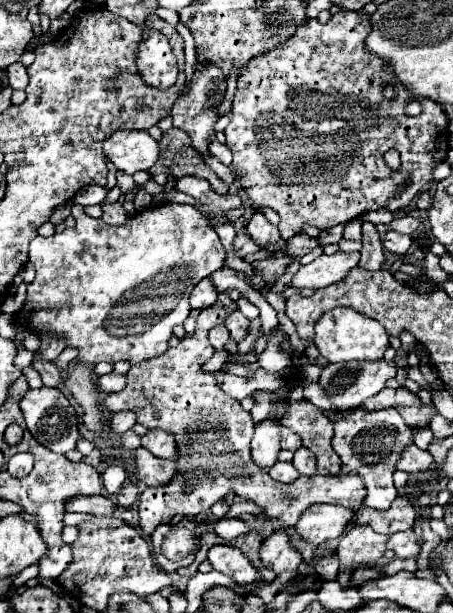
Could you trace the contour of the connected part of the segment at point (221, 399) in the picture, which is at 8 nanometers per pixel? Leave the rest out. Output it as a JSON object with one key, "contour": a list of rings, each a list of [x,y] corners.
{"contour":[[[226,293],[218,301],[200,311],[194,335],[184,337],[178,347],[168,349],[158,359],[132,365],[126,375],[126,389],[106,395],[102,407],[108,411],[128,409],[136,415],[136,423],[148,429],[164,429],[174,435],[178,449],[178,477],[170,485],[146,487],[140,495],[138,513],[144,533],[152,533],[156,525],[170,523],[174,517],[198,517],[206,513],[216,501],[222,501],[230,491],[238,497],[262,507],[260,517],[294,527],[298,517],[314,503],[334,503],[348,509],[358,509],[366,489],[358,475],[300,476],[293,483],[282,485],[262,473],[250,457],[250,441],[254,433],[254,419],[242,409],[240,401],[224,395],[216,381],[216,371],[204,371],[202,365],[216,353],[208,341],[210,327],[224,325],[224,319],[236,311]]]}

